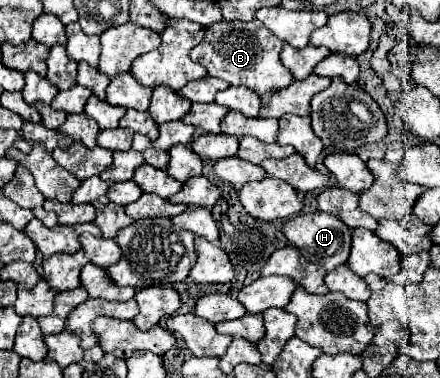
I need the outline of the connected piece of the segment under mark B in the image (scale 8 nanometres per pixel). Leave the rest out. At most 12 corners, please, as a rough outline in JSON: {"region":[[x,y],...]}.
{"region":[[259,20],[205,28],[191,60],[257,94],[287,88],[285,42]]}

